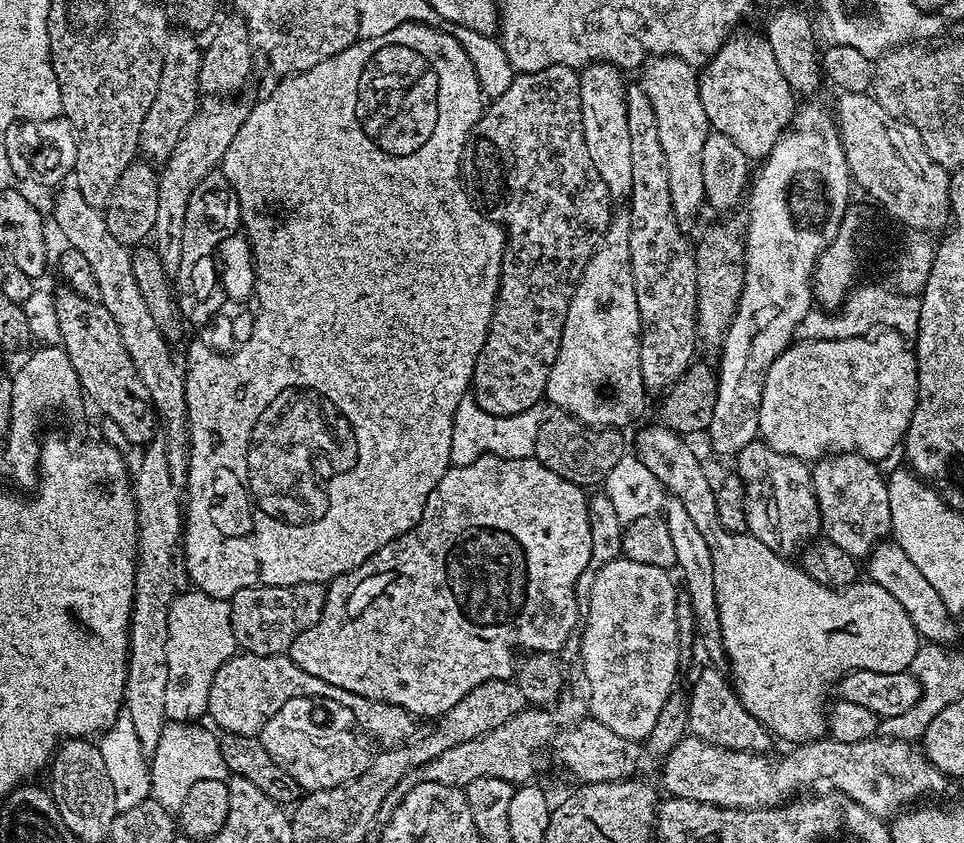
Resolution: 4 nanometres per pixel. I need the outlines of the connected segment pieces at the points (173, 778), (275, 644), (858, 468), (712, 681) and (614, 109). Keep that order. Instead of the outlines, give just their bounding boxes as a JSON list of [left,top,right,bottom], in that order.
[[151,722,230,808],[232,584,324,658],[810,453,892,558],[688,668,766,751],[578,62,631,202]]

